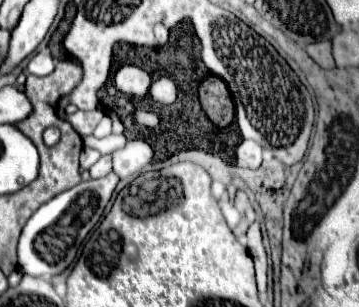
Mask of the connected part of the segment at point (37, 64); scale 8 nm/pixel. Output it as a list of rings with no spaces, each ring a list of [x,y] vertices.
[[[41,49],[27,65],[27,71],[33,75],[49,75],[55,69],[55,61],[49,53],[49,49]]]

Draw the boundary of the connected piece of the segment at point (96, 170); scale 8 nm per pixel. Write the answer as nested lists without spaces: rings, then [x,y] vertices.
[[[103,155],[91,169],[89,169],[89,173],[91,173],[91,177],[105,177],[105,175],[109,175],[113,171],[113,161],[111,161],[111,155]]]

